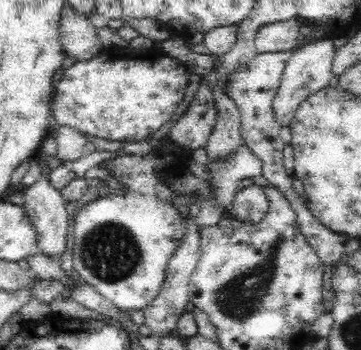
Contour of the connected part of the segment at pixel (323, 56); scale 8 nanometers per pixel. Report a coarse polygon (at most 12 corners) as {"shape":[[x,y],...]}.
{"shape":[[332,37],[290,56],[272,104],[280,126],[326,87],[336,51]]}

